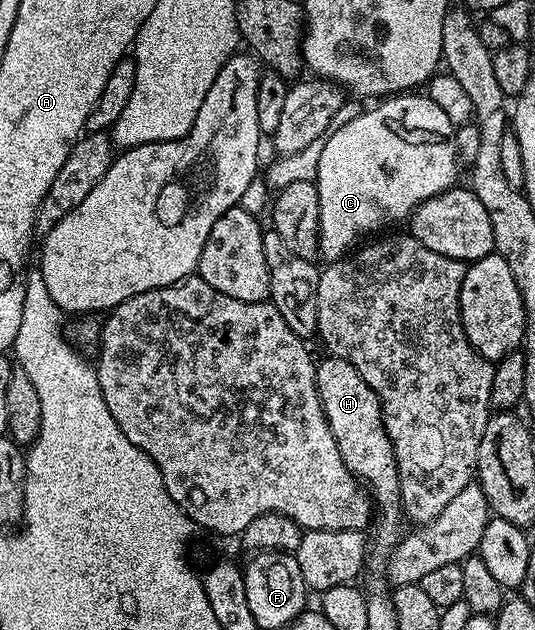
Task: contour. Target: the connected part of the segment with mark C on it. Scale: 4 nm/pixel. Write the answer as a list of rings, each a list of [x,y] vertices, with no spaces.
[[[397,94],[381,99],[377,104],[380,104],[377,108],[369,107],[346,126],[329,131],[323,141],[314,183],[320,203],[319,255],[325,256],[325,261],[328,262],[344,259],[361,241],[376,234],[371,232],[376,232],[395,220],[407,221],[412,211],[422,202],[441,196],[457,183],[458,159],[453,140],[454,125],[431,98],[426,94]]]

